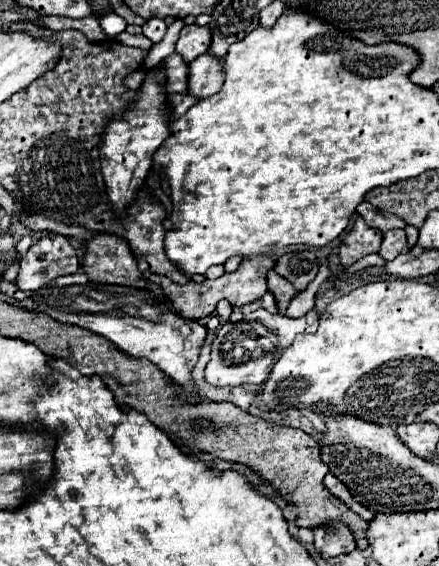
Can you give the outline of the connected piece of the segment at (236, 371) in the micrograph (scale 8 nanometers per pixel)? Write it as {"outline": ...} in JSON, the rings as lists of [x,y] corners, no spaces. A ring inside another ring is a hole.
{"outline":[[[315,310],[313,312],[307,312],[303,318],[297,318],[297,320],[287,318],[281,312],[269,314],[269,332],[265,328],[265,338],[263,336],[259,338],[259,332],[257,330],[253,332],[253,354],[245,350],[245,356],[243,356],[243,348],[237,348],[237,350],[241,350],[241,356],[235,356],[235,352],[233,352],[235,346],[231,346],[231,350],[221,348],[219,344],[213,348],[211,360],[209,360],[207,368],[205,368],[205,380],[209,384],[213,384],[213,386],[263,384],[269,378],[269,372],[273,370],[273,364],[281,358],[283,350],[293,344],[293,340],[295,340],[297,334],[313,334],[313,332],[317,332],[317,320],[319,320],[319,316],[317,316]],[[247,354],[251,354],[251,358],[249,360],[243,360],[243,358],[247,358]]]}

